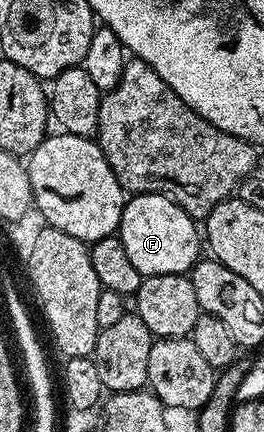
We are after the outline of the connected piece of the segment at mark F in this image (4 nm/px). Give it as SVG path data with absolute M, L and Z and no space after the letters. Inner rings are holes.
M137 193L121 209L119 238L123 241L123 249L127 249L127 257L131 257L131 265L135 265L135 269L139 269L141 276L184 275L197 262L203 251L203 239L199 234L198 224L196 227L193 223L196 223L194 216L188 215L168 195Z

